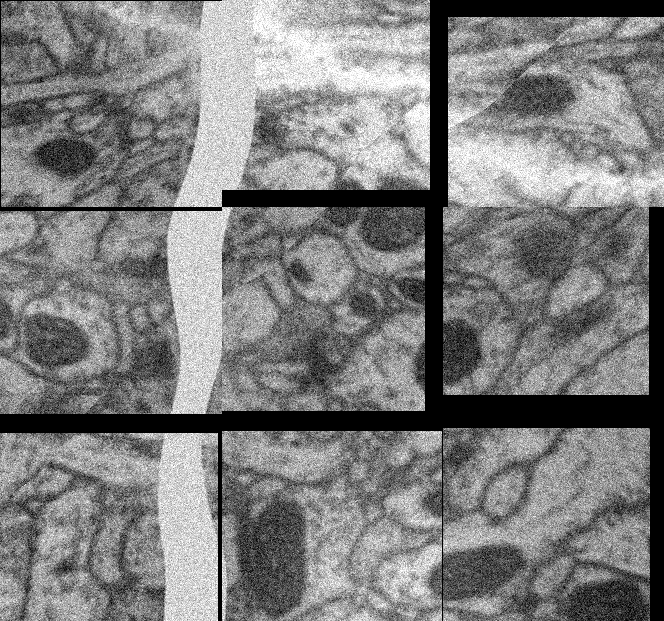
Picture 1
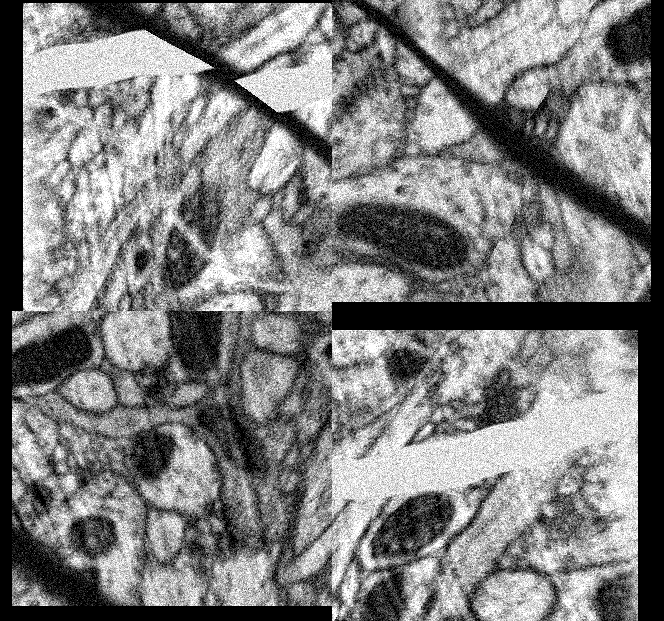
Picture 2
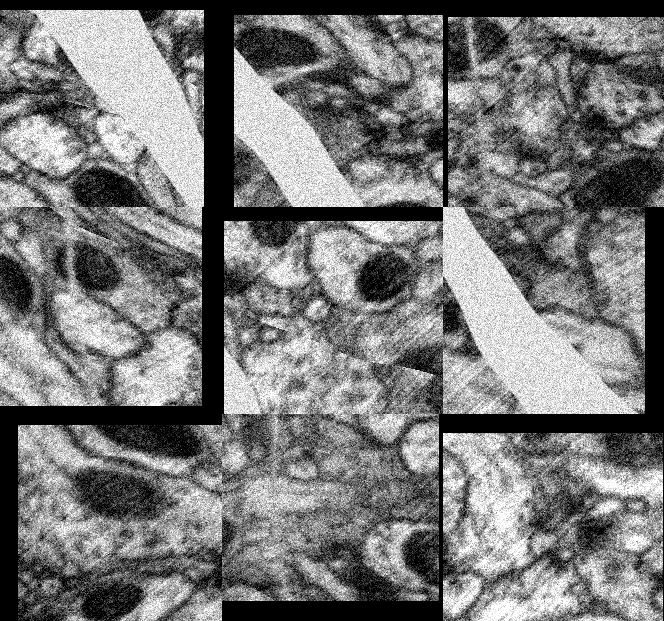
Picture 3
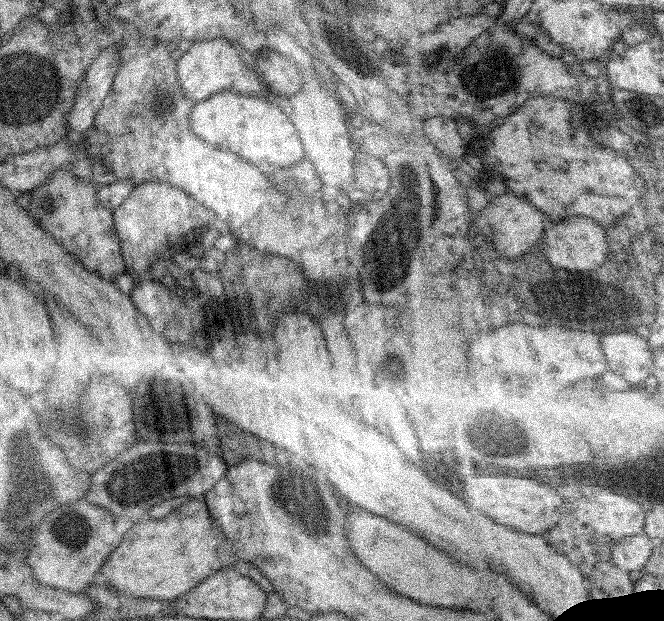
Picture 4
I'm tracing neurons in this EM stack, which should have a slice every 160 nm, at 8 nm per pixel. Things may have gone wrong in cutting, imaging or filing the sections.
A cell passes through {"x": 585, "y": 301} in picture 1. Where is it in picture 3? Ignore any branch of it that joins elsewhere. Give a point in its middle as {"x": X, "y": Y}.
{"x": 122, "y": 138}

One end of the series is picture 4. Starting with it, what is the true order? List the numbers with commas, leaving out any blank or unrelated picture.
4, 3, 2, 1

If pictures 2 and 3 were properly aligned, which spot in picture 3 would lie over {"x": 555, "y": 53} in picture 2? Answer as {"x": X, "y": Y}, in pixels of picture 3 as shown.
{"x": 204, "y": 495}

